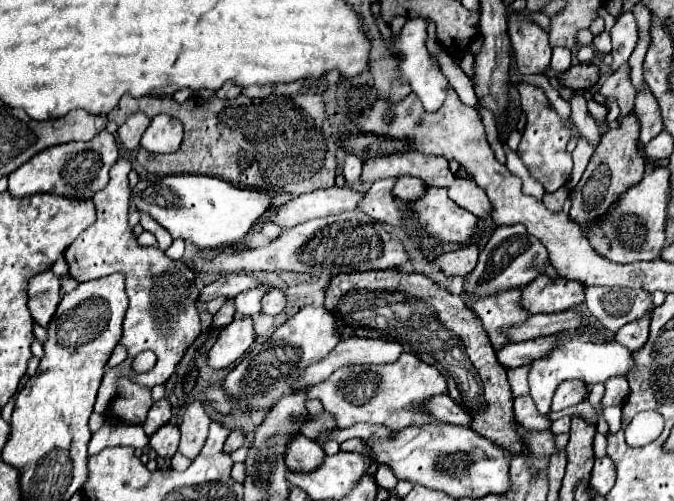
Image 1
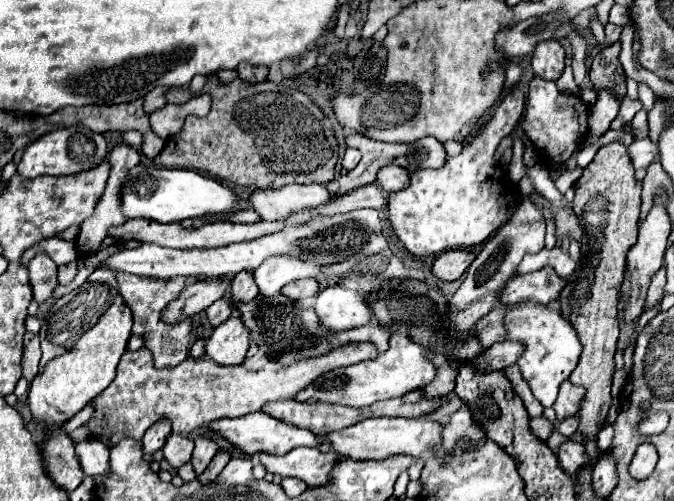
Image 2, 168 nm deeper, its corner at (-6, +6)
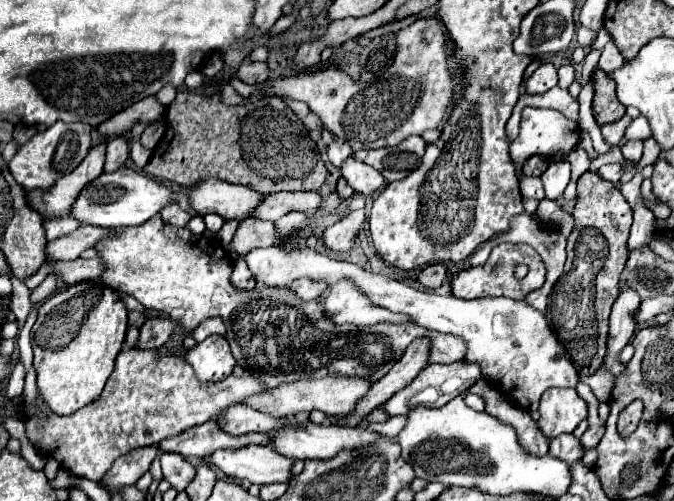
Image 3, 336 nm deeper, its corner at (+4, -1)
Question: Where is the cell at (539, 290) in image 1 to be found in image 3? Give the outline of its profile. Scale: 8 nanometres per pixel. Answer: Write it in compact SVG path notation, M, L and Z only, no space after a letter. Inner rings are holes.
M500 244L492 250L490 254L490 264L484 268L468 268L464 272L460 272L458 276L454 276L452 280L452 294L458 298L466 298L466 300L474 300L474 298L496 298L496 296L508 296L514 300L524 300L530 292L542 288L544 284L544 276L546 276L546 268L542 258L526 244ZM518 262L528 264L528 274L522 280L516 280L510 272L510 268L514 268Z

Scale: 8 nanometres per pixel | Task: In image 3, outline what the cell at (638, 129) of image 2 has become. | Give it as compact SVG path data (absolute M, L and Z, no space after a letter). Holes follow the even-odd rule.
M628 140L628 142L622 146L622 154L624 154L624 158L638 162L640 156L642 156L642 142L640 142L640 140Z

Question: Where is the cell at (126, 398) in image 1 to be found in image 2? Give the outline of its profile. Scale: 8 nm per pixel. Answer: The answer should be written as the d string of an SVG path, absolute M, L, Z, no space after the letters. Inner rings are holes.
M348 343L328 355L300 359L288 367L268 363L258 371L250 371L244 365L222 367L206 357L188 357L178 367L156 369L152 363L152 353L146 347L138 351L126 351L118 363L116 379L106 391L90 401L94 413L86 423L88 437L102 441L108 449L112 449L112 445L120 443L122 439L140 441L146 429L160 419L168 419L170 425L178 429L178 435L190 435L194 429L208 425L210 421L260 411L268 401L292 399L300 389L304 389L322 373L366 359L376 359L376 355L378 351L372 343Z

